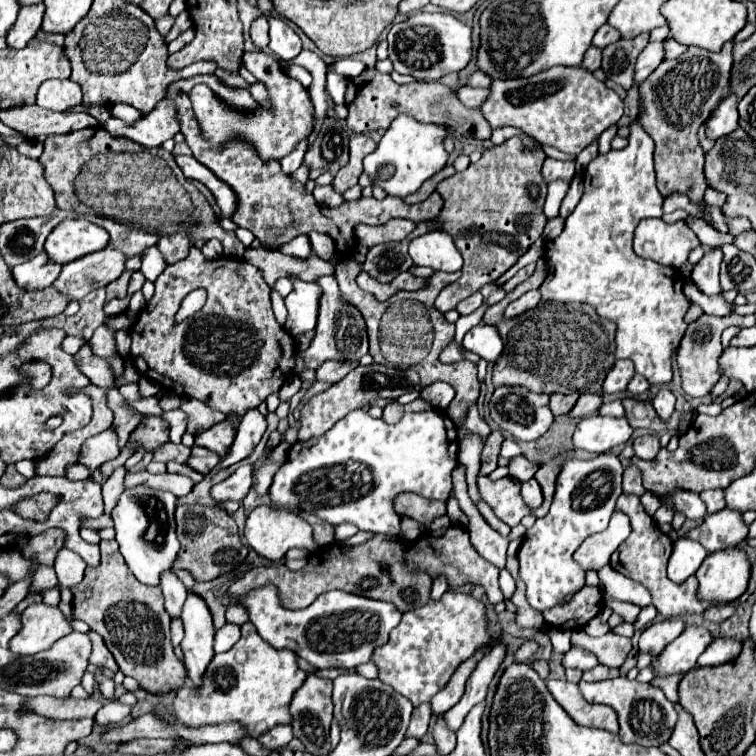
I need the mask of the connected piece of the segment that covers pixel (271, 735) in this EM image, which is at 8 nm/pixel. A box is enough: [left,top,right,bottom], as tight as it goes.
[258,725,292,749]

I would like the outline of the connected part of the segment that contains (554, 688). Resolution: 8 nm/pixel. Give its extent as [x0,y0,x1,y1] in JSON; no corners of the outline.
[548,681,618,733]

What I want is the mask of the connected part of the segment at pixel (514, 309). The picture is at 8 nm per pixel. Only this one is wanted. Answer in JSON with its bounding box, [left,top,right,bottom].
[504,289,540,317]

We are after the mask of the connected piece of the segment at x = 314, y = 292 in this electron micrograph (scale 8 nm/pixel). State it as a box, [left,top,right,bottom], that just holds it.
[286,279,320,335]

